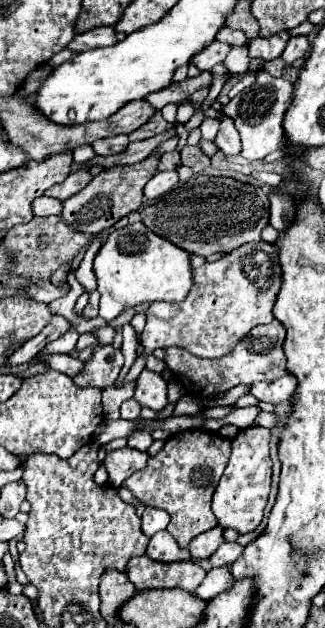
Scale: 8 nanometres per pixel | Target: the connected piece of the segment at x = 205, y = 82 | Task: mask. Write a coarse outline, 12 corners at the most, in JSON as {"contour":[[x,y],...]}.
{"contour":[[200,73],[146,97],[158,111],[182,103],[212,85],[212,73]]}

